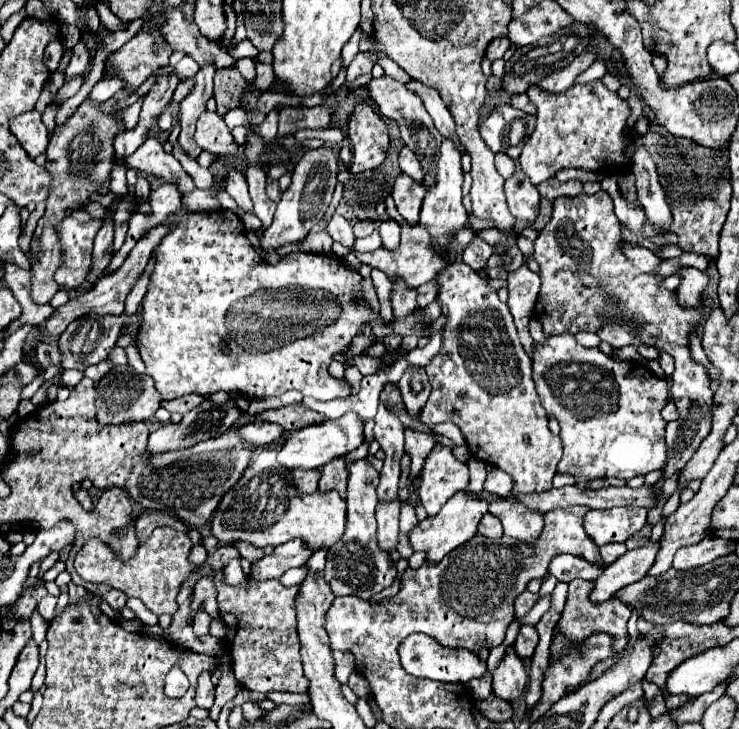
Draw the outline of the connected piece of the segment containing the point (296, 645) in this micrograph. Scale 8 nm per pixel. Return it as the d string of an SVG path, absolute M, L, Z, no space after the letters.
M216 572L216 590L218 590L218 606L220 618L228 628L256 628L250 634L252 648L232 648L232 670L236 680L256 692L306 692L308 680L304 678L300 664L300 642L296 640L296 610L294 598L298 586L284 588L278 580L252 582L248 586L226 586L222 582L222 572Z

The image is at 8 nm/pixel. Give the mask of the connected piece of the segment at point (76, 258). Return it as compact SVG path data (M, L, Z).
M84 208L80 212L72 212L58 224L58 234L64 250L64 264L56 270L56 282L60 288L78 288L84 284L92 242L96 232L100 230L102 220L92 218Z

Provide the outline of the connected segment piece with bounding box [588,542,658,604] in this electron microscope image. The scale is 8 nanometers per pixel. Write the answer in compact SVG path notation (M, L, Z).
M648 542L646 546L642 546L638 550L630 550L624 556L620 556L616 562L608 564L608 568L594 582L594 588L588 594L590 602L602 604L606 600L614 598L614 594L620 588L644 578L648 568L652 566L652 560L656 556L656 548L658 548L658 544Z

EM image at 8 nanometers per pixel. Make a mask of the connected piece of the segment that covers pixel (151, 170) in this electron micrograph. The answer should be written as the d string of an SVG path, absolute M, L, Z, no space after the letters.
M150 136L132 154L132 160L128 160L128 168L136 168L140 172L146 172L146 174L160 178L162 182L176 184L180 194L188 194L194 190L192 178L184 172L184 168L180 166L180 162L172 154L164 152L162 140L156 136Z

